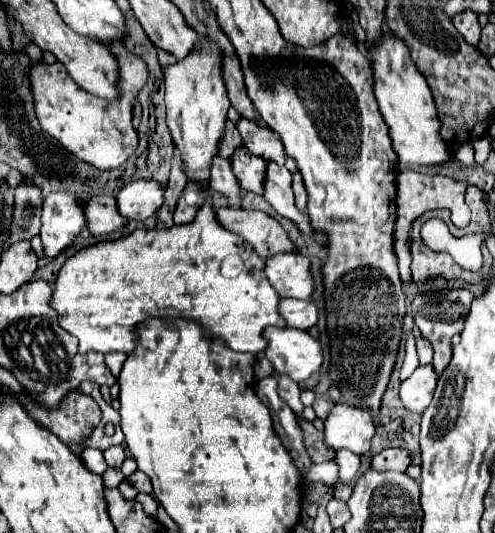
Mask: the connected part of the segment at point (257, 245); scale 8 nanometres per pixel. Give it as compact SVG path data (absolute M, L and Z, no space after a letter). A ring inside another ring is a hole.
M220 207L216 211L218 221L222 227L242 235L260 257L272 257L276 253L294 253L296 245L288 237L288 233L282 229L282 225L262 213L262 211L246 211L242 207Z

